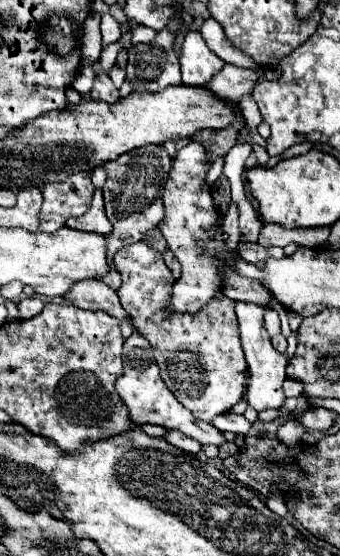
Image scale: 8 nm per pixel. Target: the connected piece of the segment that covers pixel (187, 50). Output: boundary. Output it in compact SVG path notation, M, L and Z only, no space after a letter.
M190 31L182 45L180 67L182 67L182 83L202 87L206 85L225 63L208 49L202 35L198 31Z

